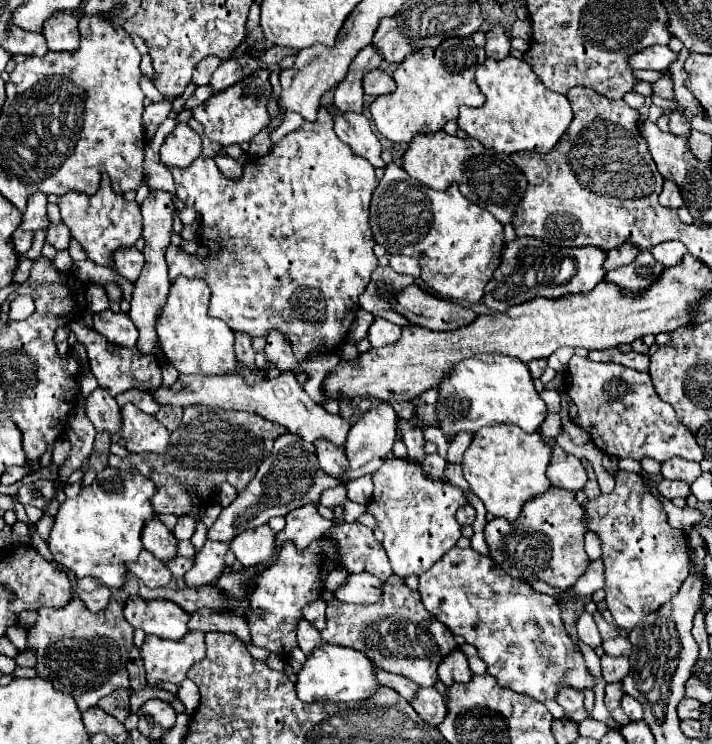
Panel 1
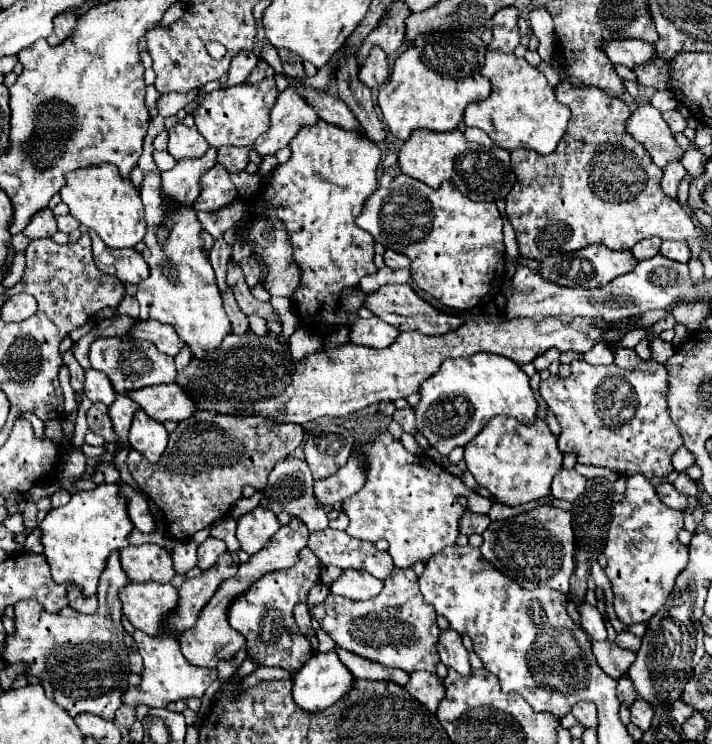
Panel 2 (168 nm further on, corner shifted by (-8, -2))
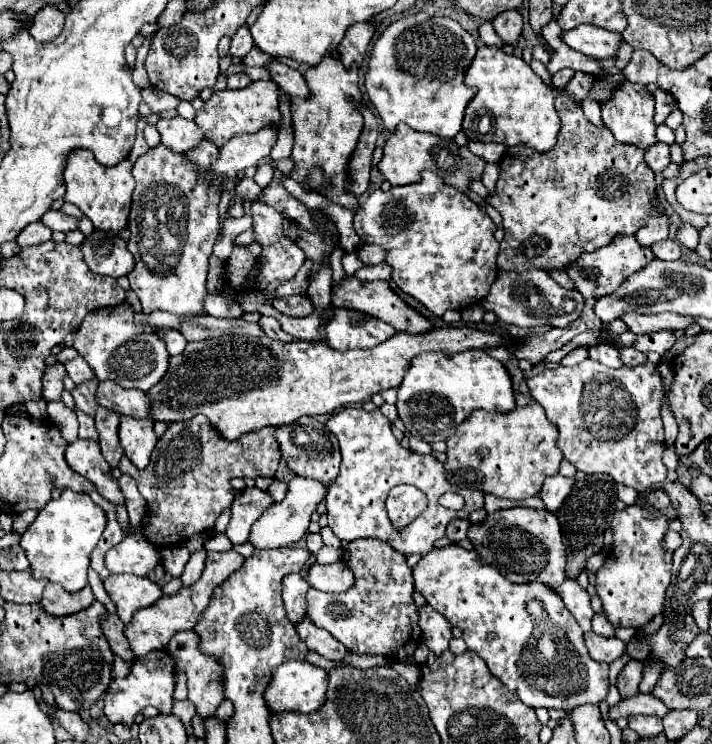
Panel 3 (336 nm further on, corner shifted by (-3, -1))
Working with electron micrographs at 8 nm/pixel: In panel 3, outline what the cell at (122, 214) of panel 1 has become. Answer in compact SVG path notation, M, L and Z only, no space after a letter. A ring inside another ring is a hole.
M78 148L78 150L72 150L72 154L68 154L68 158L66 158L64 180L66 180L64 200L76 204L92 220L94 228L112 230L112 232L126 228L130 202L132 202L130 198L132 198L132 190L134 190L130 158L124 158L120 164L108 168L108 166L98 164L90 150Z

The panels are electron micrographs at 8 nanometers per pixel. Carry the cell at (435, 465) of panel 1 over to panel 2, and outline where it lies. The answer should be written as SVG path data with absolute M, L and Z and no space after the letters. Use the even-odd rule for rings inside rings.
M477 353L471 359L447 359L441 365L441 371L437 371L437 375L429 377L421 385L419 393L421 393L421 403L415 407L417 429L429 439L431 447L437 449L441 457L447 457L455 447L465 447L489 423L489 419L497 415L515 417L525 425L537 421L537 399L529 387L529 377L511 359L493 353Z

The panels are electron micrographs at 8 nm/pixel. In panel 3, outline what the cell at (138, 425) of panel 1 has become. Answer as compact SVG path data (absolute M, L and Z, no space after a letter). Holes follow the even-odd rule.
M120 418L118 438L120 438L120 446L126 454L126 458L136 468L140 468L140 470L146 468L150 462L150 454L158 442L152 422L148 422L148 418L146 420Z

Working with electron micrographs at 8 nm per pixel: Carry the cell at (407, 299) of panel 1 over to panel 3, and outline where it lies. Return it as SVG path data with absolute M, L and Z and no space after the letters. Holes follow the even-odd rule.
M346 276L342 278L336 286L332 286L332 306L338 308L352 308L352 310L360 310L366 314L372 314L376 318L380 318L382 322L394 326L398 332L424 332L430 330L432 324L420 316L416 310L412 310L410 306L406 306L398 294L388 286L388 282L380 282L380 280L372 280L372 282L362 282L356 276Z

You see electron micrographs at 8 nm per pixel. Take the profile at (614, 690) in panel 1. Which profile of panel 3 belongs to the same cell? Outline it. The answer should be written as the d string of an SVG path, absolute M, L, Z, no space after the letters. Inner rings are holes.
M630 660L622 668L622 672L618 674L618 682L616 682L622 698L628 698L628 694L638 694L638 684L642 680L642 670L644 670L644 664L640 660Z

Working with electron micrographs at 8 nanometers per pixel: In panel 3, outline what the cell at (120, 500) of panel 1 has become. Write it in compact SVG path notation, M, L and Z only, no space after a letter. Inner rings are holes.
M66 488L60 498L50 500L36 516L36 520L28 526L28 530L20 538L20 546L30 560L30 568L34 576L44 576L50 582L62 584L64 590L76 592L82 590L88 580L88 558L96 548L100 534L106 526L106 514L98 510L98 506L84 492L74 492Z

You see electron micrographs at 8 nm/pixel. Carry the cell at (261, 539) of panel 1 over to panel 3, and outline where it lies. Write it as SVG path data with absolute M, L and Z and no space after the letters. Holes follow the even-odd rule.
M256 486L244 488L238 496L234 496L230 504L230 524L226 528L226 536L232 544L248 542L248 534L252 524L268 510L272 504L272 496Z

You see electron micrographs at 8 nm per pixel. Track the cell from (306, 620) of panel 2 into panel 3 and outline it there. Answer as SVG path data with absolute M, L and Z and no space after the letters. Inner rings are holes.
M288 574L282 580L282 598L284 606L288 612L288 618L296 624L300 618L306 616L306 592L308 592L308 582L300 574Z

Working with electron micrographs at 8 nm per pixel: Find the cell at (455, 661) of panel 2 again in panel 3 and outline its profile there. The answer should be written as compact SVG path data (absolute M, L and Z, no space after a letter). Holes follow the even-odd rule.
M422 606L418 608L418 624L422 630L422 640L424 644L434 652L434 654L442 654L448 648L448 642L452 640L452 626L450 622L438 614L432 606Z

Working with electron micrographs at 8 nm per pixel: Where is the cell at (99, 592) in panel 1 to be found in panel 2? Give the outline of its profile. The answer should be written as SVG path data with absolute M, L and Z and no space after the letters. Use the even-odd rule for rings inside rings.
M71 585L71 589L69 589L69 607L73 607L79 613L93 613L93 611L97 611L97 595L83 597L81 589L77 589L77 585Z

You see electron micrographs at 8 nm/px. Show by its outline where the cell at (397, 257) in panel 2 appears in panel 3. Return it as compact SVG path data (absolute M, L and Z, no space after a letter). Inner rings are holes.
M362 244L362 246L358 246L356 254L358 254L358 258L360 258L364 264L368 264L368 266L384 262L384 252L380 250L380 246L374 246L374 244Z

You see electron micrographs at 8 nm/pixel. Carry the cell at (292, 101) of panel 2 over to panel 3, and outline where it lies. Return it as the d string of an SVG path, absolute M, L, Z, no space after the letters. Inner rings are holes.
M266 126L254 134L236 134L220 150L206 174L198 172L198 164L186 154L174 152L164 144L150 148L134 162L136 188L128 216L128 250L134 256L134 270L128 274L130 288L136 292L142 312L166 310L176 316L202 314L202 298L206 296L206 274L212 246L220 232L220 194L222 180L230 180L242 168L256 166L260 158L270 156L278 132Z

